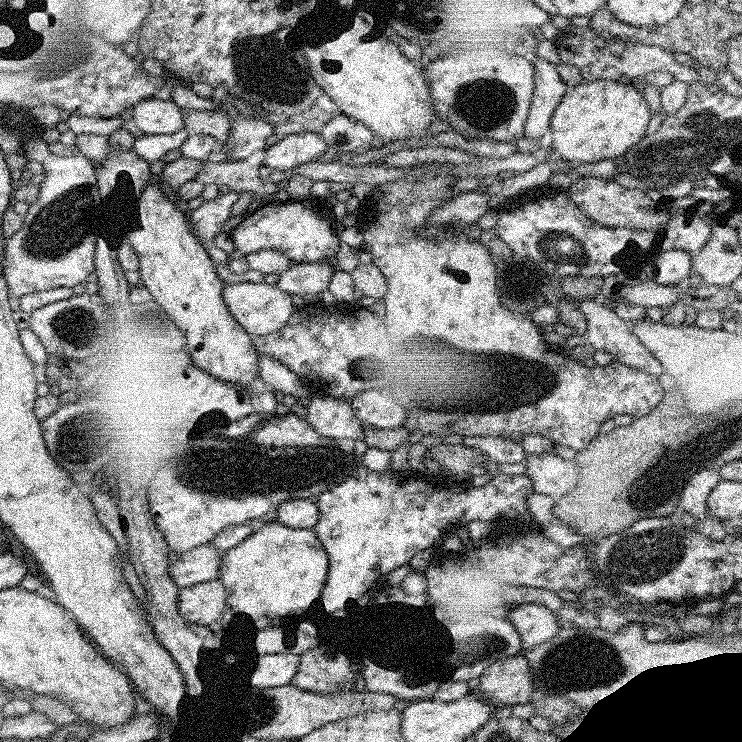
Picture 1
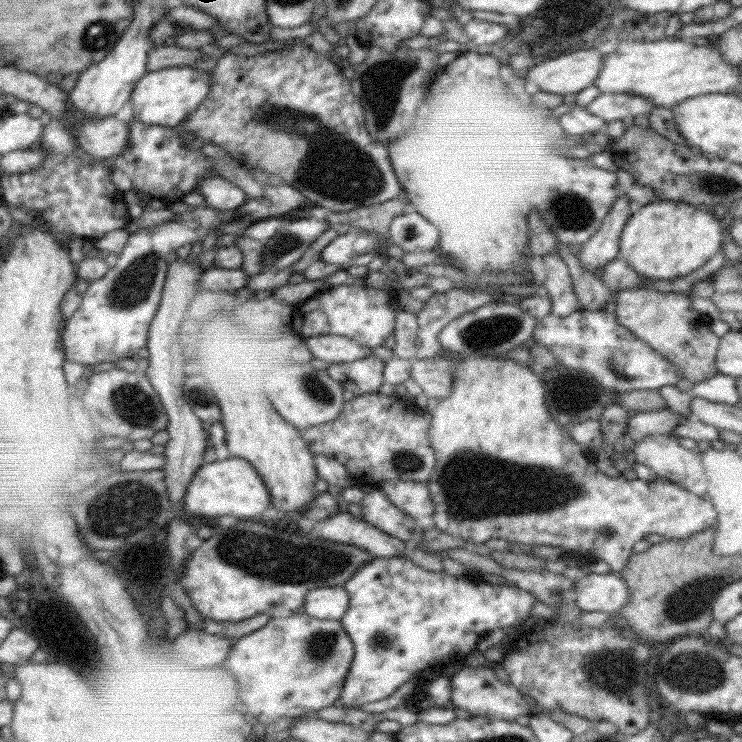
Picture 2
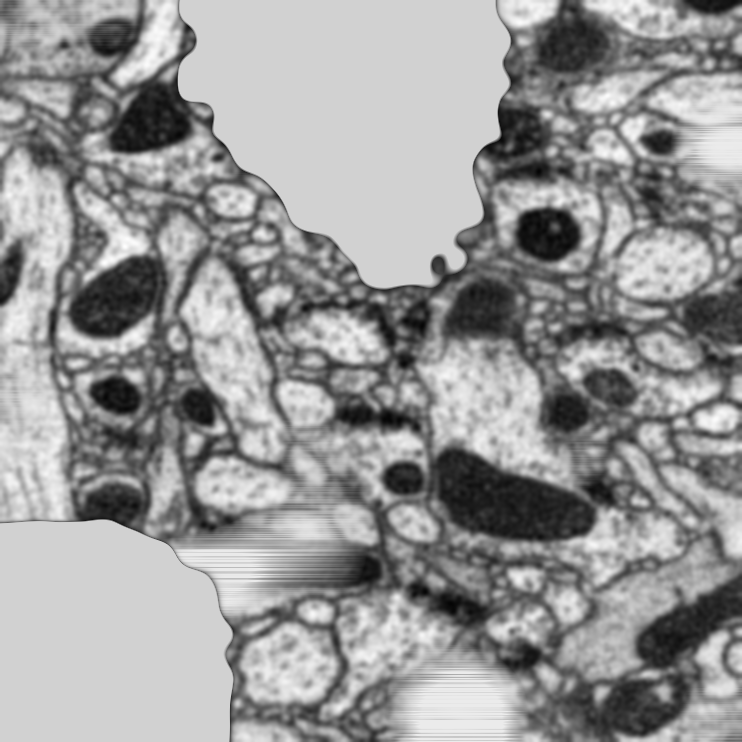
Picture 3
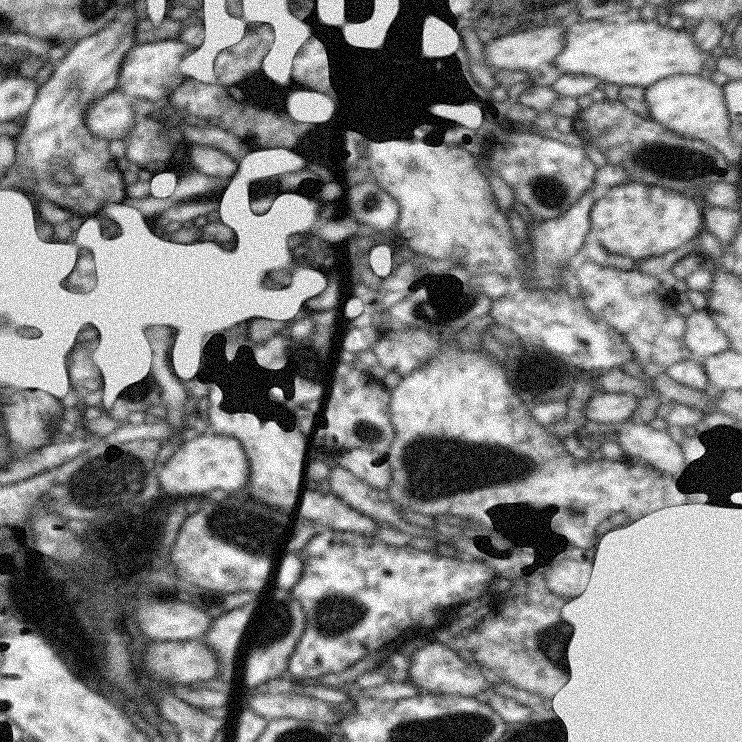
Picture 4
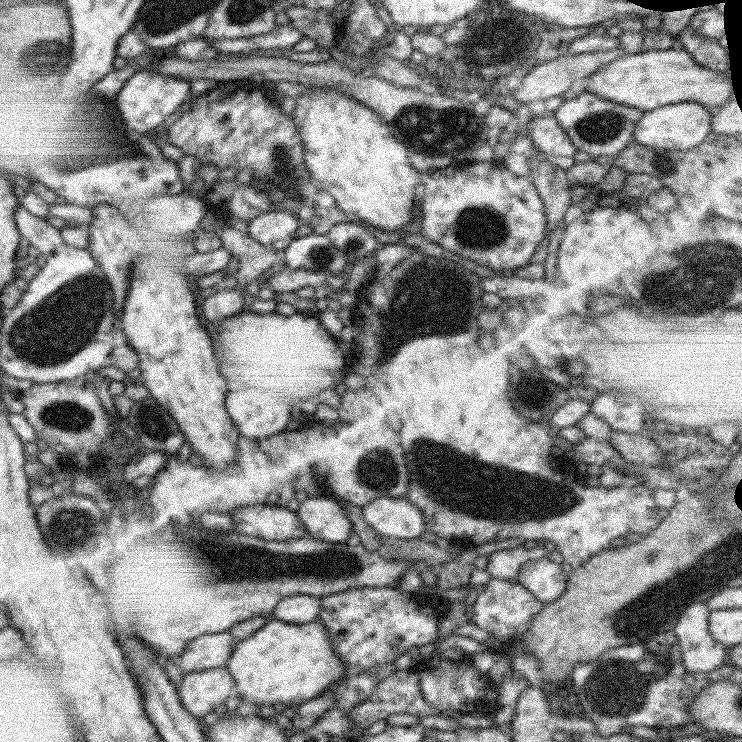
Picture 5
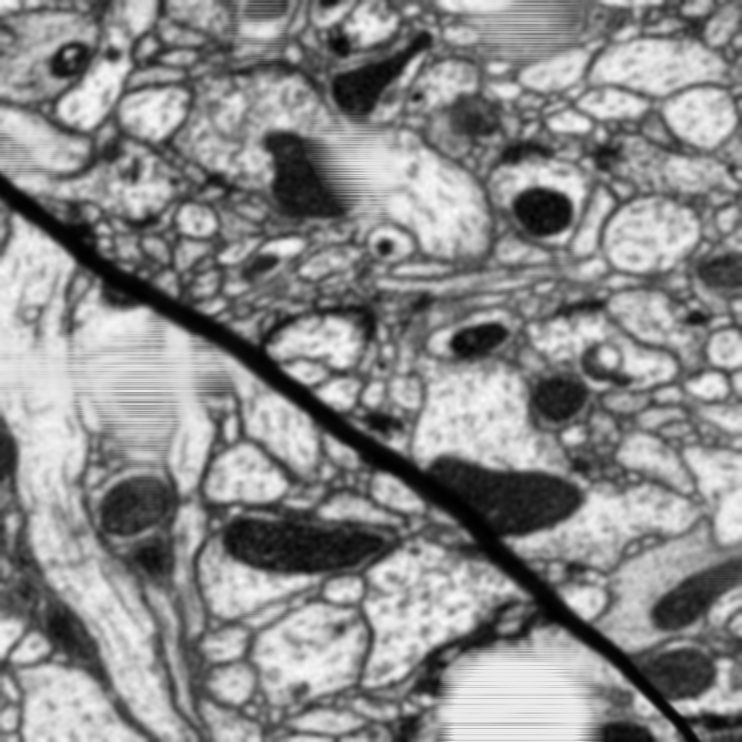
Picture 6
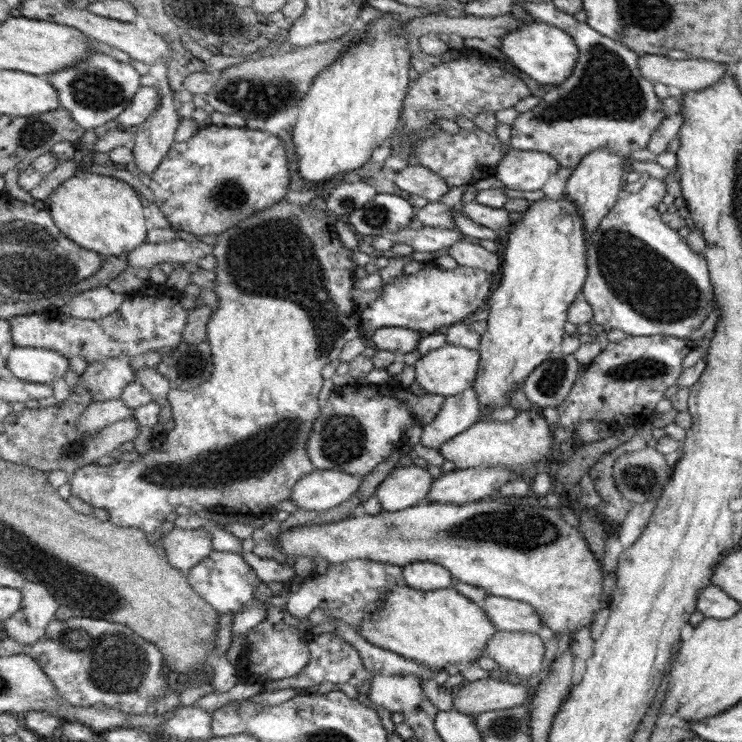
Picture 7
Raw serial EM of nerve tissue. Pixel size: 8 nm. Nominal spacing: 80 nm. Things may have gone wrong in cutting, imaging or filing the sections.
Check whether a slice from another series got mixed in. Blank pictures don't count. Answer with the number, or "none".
none

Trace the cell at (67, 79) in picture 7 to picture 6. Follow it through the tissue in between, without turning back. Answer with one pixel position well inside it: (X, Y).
(603, 104)

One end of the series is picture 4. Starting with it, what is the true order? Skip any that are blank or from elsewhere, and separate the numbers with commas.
4, 2, 6, 1, 3, 5, 7

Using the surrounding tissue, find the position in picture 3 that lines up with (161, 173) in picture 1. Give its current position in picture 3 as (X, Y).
(225, 256)

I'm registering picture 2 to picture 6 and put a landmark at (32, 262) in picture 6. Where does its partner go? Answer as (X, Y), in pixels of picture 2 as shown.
(26, 269)

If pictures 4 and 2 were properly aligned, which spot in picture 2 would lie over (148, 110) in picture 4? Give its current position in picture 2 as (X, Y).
(151, 138)

